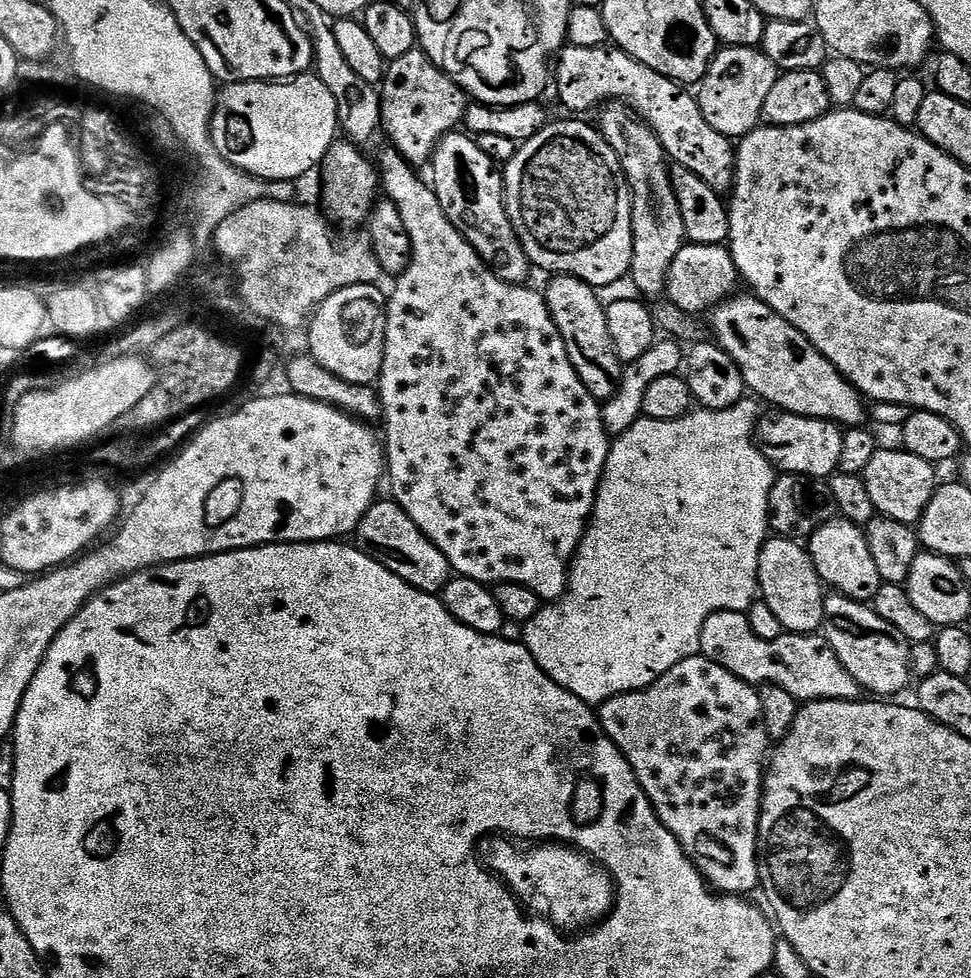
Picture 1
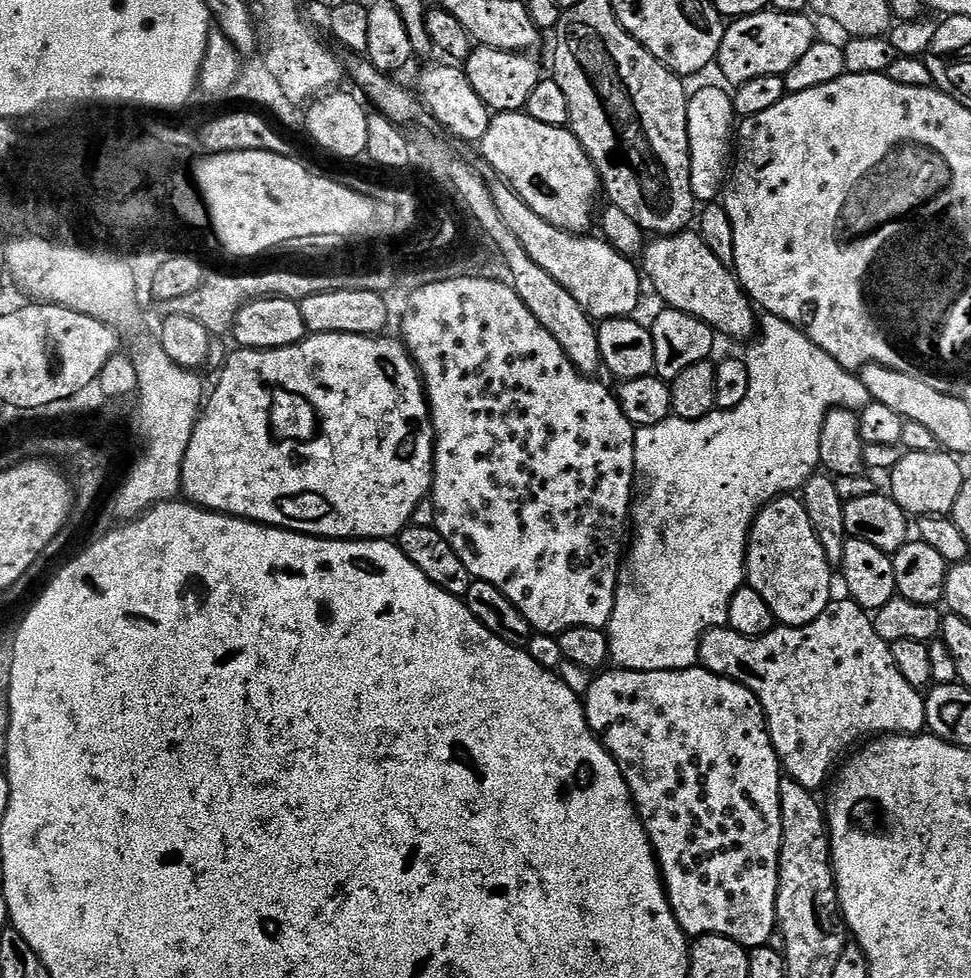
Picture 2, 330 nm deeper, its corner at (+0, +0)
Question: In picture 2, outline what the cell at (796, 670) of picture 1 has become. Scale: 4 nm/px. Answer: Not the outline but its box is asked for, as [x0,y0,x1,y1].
[699,598,928,790]

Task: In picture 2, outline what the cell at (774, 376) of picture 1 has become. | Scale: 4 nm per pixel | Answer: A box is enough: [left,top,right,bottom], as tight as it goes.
[642,230,757,342]

